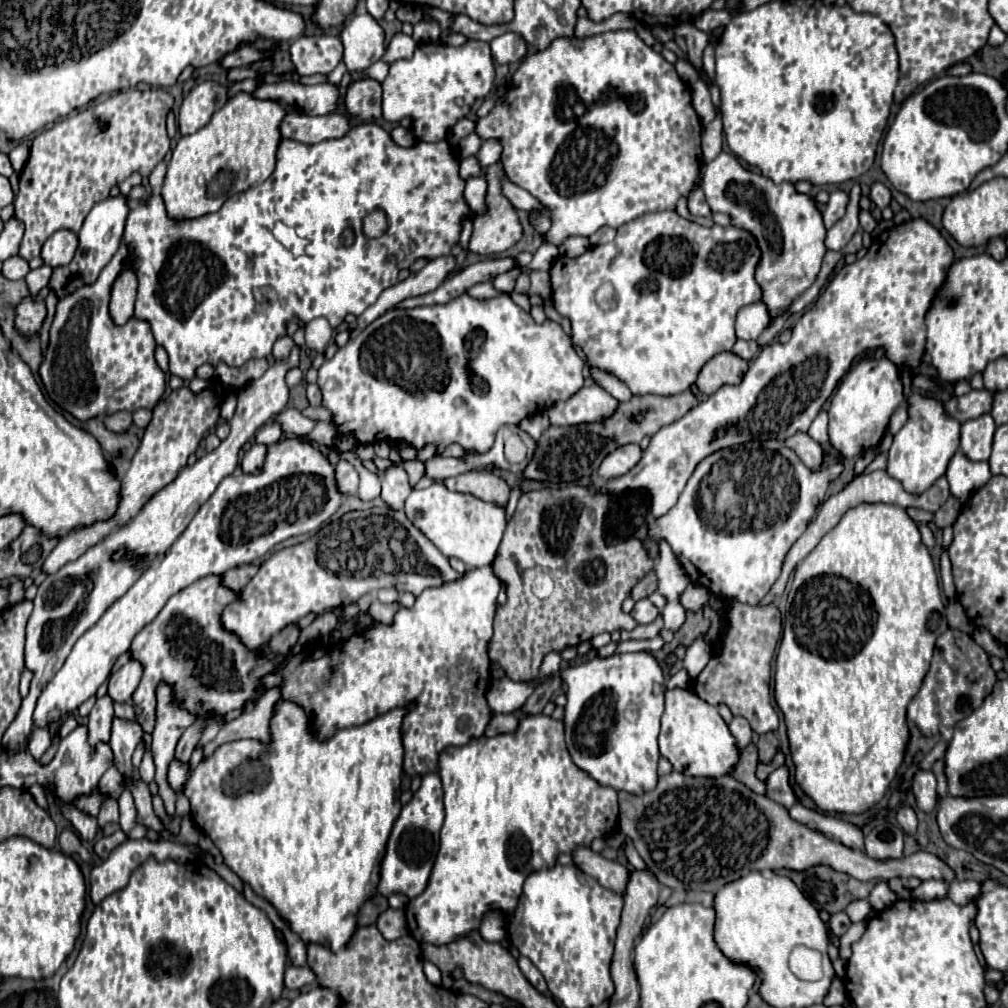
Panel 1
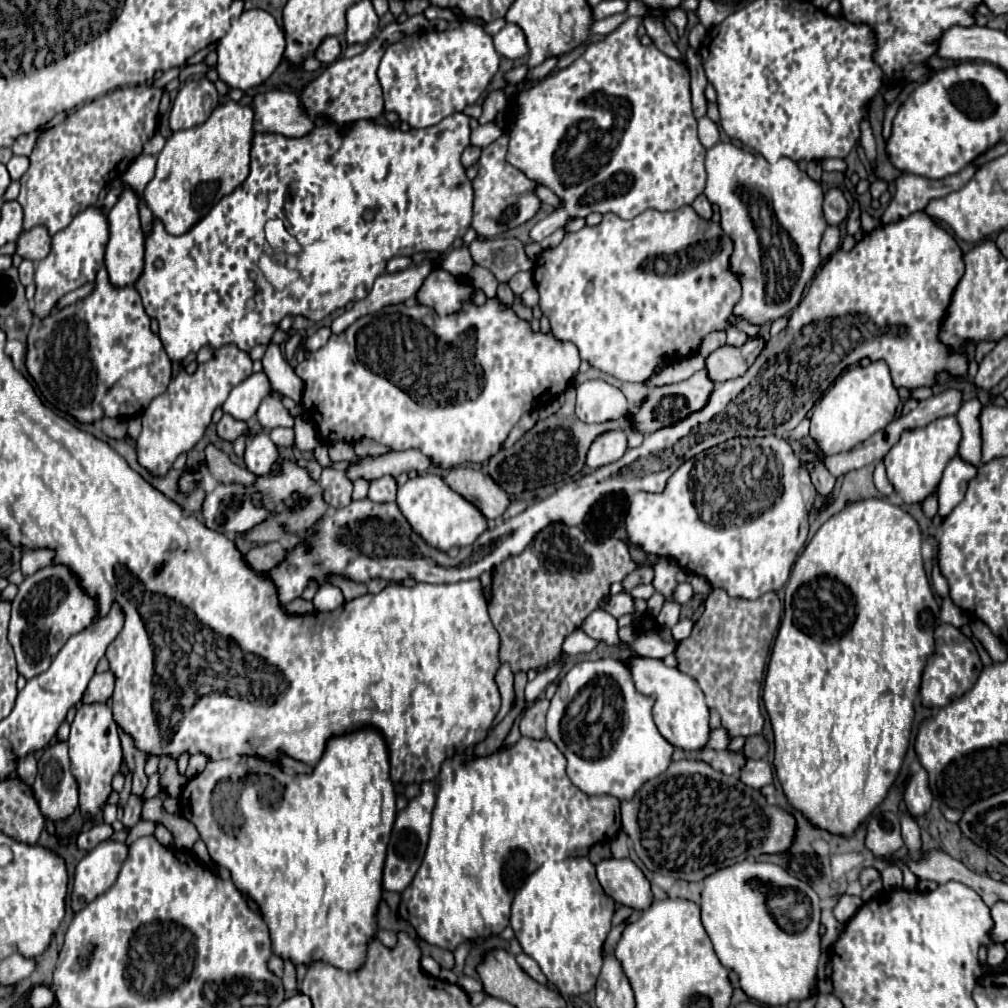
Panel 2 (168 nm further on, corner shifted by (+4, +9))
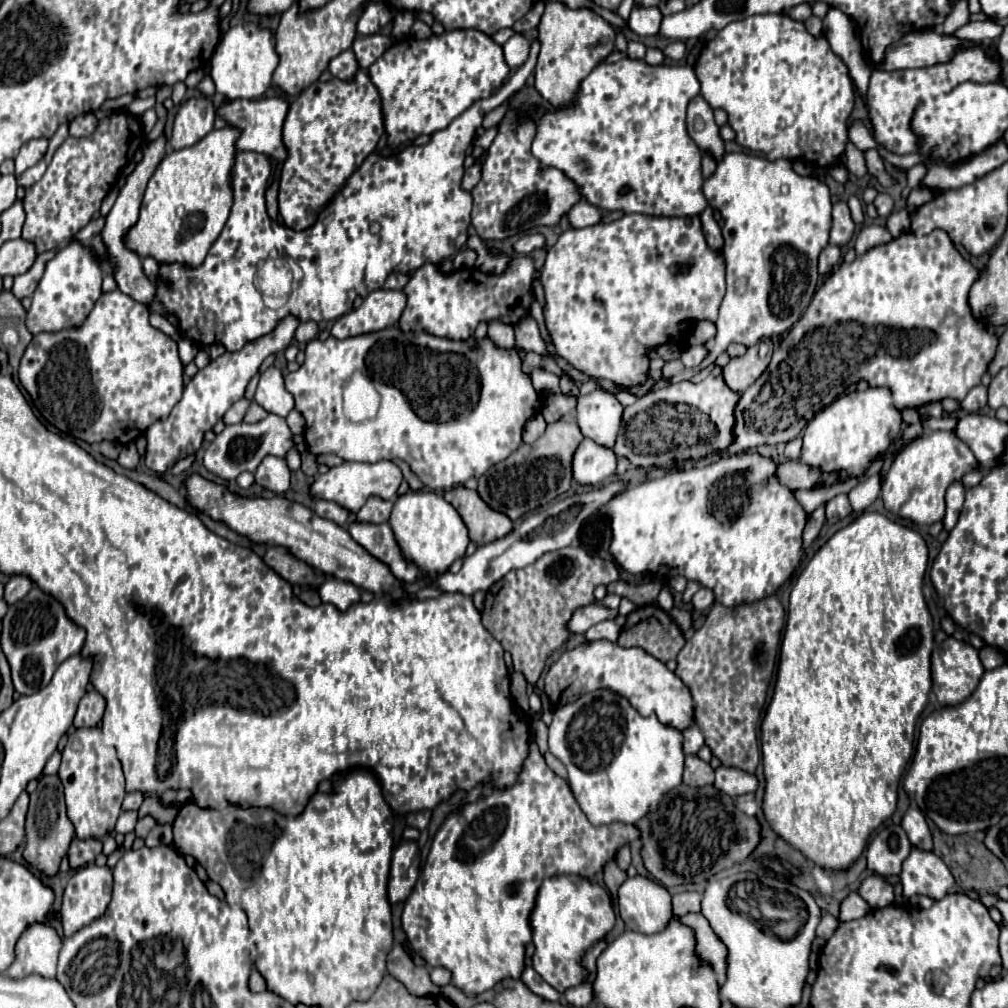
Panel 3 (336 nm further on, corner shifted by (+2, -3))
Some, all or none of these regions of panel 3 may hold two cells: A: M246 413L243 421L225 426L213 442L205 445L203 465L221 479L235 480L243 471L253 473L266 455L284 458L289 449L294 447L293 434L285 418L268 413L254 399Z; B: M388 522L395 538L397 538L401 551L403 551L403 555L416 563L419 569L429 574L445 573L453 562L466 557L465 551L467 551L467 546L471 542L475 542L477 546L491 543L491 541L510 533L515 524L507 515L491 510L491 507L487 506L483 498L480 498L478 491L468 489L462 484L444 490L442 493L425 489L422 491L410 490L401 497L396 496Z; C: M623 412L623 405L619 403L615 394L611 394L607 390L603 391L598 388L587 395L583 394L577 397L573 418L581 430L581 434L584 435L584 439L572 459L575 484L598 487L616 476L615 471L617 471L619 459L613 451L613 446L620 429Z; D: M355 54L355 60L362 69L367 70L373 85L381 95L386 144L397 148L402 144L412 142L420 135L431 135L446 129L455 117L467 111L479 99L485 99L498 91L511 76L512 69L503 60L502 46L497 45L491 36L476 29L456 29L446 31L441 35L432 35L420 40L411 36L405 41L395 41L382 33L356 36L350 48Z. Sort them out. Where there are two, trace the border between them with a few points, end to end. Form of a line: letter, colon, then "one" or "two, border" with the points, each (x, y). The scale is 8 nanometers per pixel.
A: two, border (269, 414), (257, 422), (249, 423), (243, 421)
B: two, border (441, 493), (462, 519), (471, 541)
C: two, border (584, 438), (591, 438), (599, 444), (612, 448)
D: two, border (392, 42), (379, 56), (367, 69)

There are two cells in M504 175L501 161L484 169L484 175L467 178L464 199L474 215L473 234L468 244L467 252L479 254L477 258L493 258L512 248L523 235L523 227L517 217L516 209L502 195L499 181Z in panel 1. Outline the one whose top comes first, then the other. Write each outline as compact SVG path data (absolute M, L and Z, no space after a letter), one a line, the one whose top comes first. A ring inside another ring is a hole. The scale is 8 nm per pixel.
M497 161L495 164L488 166L484 169L484 175L487 179L487 210L483 216L474 215L473 221L473 234L468 244L467 252L475 252L479 254L477 258L493 258L496 255L502 254L507 249L512 248L516 242L518 242L523 235L523 227L517 217L516 209L511 205L509 200L505 199L502 195L499 181L504 175L504 169L501 165L501 161Z
M485 175L467 178L464 189L464 199L469 209L472 210L473 215L483 216L484 213L486 213L487 189L488 183Z

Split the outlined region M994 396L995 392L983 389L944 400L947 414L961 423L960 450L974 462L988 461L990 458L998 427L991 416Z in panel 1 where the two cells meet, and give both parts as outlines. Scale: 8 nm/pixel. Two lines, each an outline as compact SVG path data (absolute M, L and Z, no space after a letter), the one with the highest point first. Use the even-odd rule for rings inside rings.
M971 390L959 398L952 396L949 400L944 400L945 410L950 417L963 423L991 413L994 396L995 392L991 390Z
M991 413L961 423L960 450L969 460L988 461L998 425Z

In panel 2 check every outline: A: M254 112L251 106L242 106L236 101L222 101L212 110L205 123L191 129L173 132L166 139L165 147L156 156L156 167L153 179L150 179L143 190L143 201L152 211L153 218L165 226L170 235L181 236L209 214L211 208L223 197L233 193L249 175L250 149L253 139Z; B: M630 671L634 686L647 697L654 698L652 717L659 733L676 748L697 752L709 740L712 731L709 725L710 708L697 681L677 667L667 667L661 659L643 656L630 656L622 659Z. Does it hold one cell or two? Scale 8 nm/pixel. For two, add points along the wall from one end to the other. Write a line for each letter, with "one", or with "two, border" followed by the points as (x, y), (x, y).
A: one
B: one

